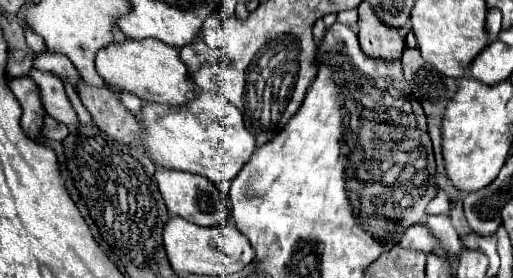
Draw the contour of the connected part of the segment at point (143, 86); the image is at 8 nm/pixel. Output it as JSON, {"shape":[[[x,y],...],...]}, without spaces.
{"shape":[[[125,40],[121,44],[107,46],[99,50],[95,64],[107,84],[137,94],[145,102],[183,106],[195,98],[195,84],[191,82],[189,68],[179,58],[179,52],[161,40]]]}

